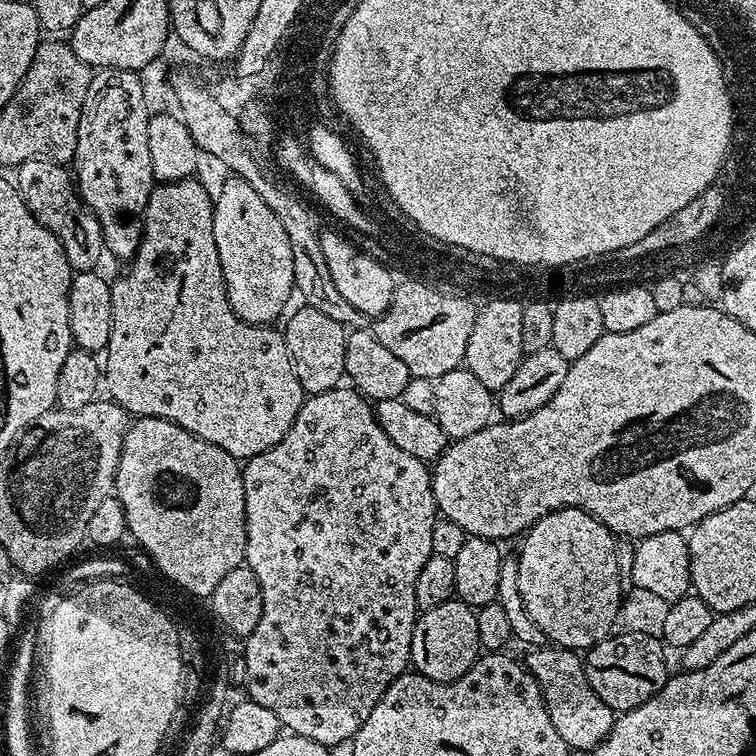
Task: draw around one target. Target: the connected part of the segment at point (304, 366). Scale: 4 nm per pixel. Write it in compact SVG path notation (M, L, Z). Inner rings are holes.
M307 306L287 317L288 325L282 328L284 341L290 350L290 358L294 366L294 374L298 374L298 382L306 394L325 392L337 387L345 379L344 359L346 358L346 342L348 337L343 324L334 322L322 310L314 310Z

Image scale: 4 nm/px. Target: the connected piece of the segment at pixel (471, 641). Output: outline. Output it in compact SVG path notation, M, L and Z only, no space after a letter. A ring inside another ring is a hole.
M455 598L420 612L412 635L411 667L437 684L462 678L472 669L482 649L478 642L476 612Z

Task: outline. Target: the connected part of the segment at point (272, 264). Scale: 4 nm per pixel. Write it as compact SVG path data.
M229 175L228 181L217 191L212 206L212 221L214 222L214 242L218 246L218 262L222 262L222 278L226 282L226 298L247 324L275 325L280 315L285 315L284 307L288 299L294 296L294 254L290 254L290 238L286 238L286 230L282 230L282 222L274 218L274 210L262 202L262 198L254 191L250 182L241 176Z

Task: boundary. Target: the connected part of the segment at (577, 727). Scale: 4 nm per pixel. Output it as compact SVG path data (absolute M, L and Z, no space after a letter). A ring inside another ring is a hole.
M545 646L529 651L527 655L527 670L542 690L546 710L550 714L550 722L554 722L554 730L558 730L558 738L562 738L573 753L591 753L610 734L614 713L602 698L598 698L598 694L594 694L581 657L573 649L559 646Z

